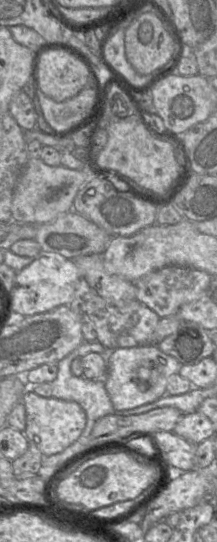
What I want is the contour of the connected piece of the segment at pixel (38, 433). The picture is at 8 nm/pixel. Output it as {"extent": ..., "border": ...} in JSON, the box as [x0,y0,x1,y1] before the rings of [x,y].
{"extent":[21,388,86,457],"border":[[[28,388],[21,401],[26,409],[26,428],[24,431],[29,447],[38,449],[44,457],[61,453],[81,436],[86,426],[86,413],[76,402],[54,397],[42,397]]]}

